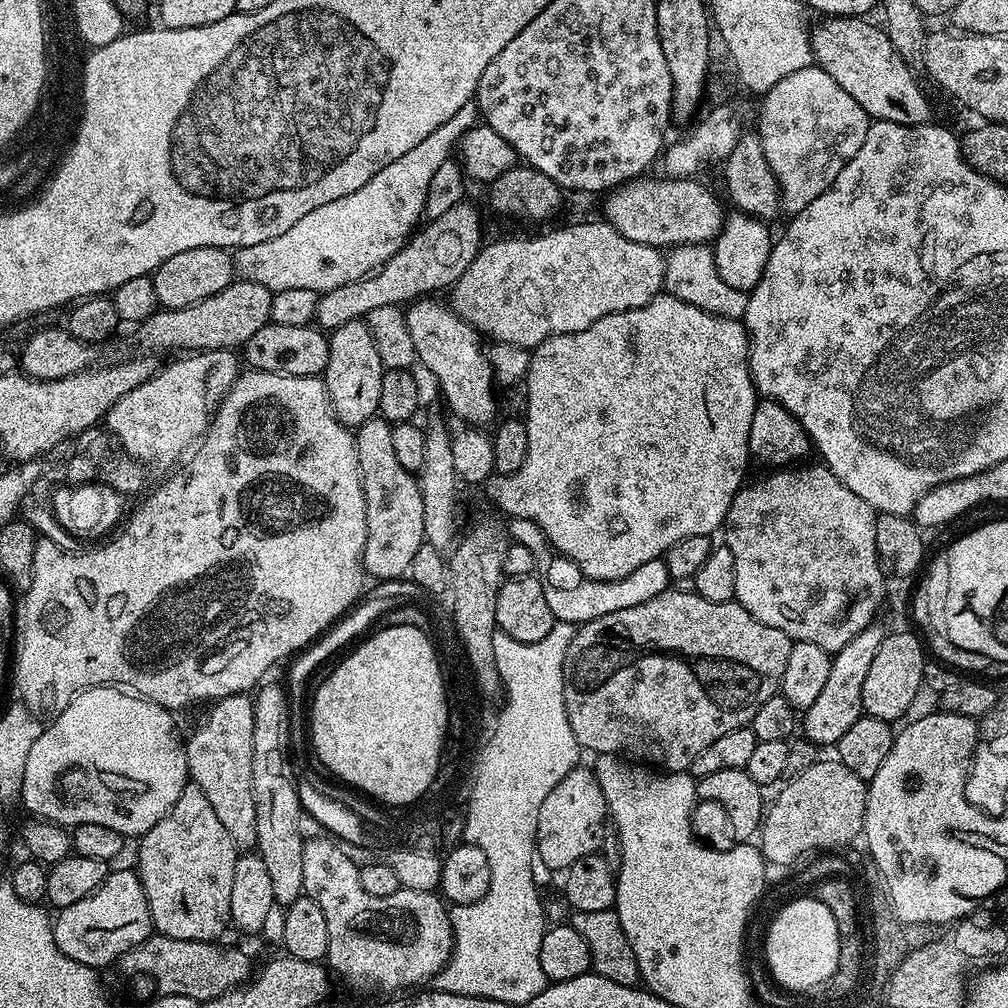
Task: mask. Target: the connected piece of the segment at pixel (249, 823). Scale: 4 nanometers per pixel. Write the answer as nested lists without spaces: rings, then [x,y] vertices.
[[[248,694],[227,696],[215,701],[204,716],[204,721],[196,728],[196,733],[186,740],[186,758],[191,783],[197,784],[206,794],[214,814],[222,821],[226,834],[236,844],[237,849],[252,850],[256,846],[256,811],[254,810],[254,790],[252,789],[252,755],[254,754],[254,706],[253,697]]]

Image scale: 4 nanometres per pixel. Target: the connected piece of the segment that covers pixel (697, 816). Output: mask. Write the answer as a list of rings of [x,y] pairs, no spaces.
[[[718,770],[718,774],[699,777],[696,803],[692,805],[692,830],[705,845],[713,848],[733,848],[749,843],[757,835],[766,811],[766,799],[761,785],[750,778],[747,770]]]

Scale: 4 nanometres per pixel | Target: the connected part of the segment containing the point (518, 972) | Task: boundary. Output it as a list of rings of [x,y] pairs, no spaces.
[[[558,622],[550,630],[550,634],[546,634],[546,638],[542,638],[542,642],[514,642],[514,638],[510,638],[505,632],[501,631],[497,631],[494,638],[494,662],[502,681],[502,696],[505,696],[508,701],[505,702],[504,709],[501,710],[500,717],[496,720],[496,736],[490,737],[479,749],[479,752],[484,755],[484,768],[479,768],[476,771],[480,776],[480,784],[472,784],[476,787],[476,796],[469,792],[466,796],[468,813],[464,816],[463,836],[467,843],[478,846],[478,850],[482,850],[482,854],[486,854],[486,858],[490,862],[490,890],[486,890],[486,898],[478,898],[478,902],[453,904],[448,908],[448,917],[450,918],[453,934],[452,956],[448,959],[446,967],[437,972],[434,977],[435,987],[439,991],[462,994],[463,996],[477,996],[494,1002],[506,1002],[510,1006],[522,1006],[526,1002],[530,1002],[530,998],[542,994],[542,990],[547,988],[550,983],[546,974],[542,974],[542,962],[540,961],[542,938],[546,931],[546,904],[544,900],[540,901],[542,892],[536,886],[531,874],[531,858],[536,854],[538,810],[542,806],[542,802],[546,802],[550,790],[554,790],[554,786],[558,786],[558,782],[562,782],[562,778],[566,778],[566,774],[570,774],[570,770],[581,763],[582,749],[580,743],[574,738],[574,730],[570,730],[570,718],[566,714],[566,702],[564,701],[564,663],[576,629],[577,625]]]

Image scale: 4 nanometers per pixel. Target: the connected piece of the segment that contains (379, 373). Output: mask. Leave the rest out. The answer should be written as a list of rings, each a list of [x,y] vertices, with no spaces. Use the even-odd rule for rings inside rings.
[[[364,320],[346,322],[346,326],[331,329],[328,345],[330,346],[330,362],[326,362],[326,370],[322,373],[324,389],[328,392],[332,413],[349,430],[355,430],[362,422],[373,419],[379,413],[382,378],[386,369],[382,358],[378,358],[374,338],[370,338],[370,330]]]

